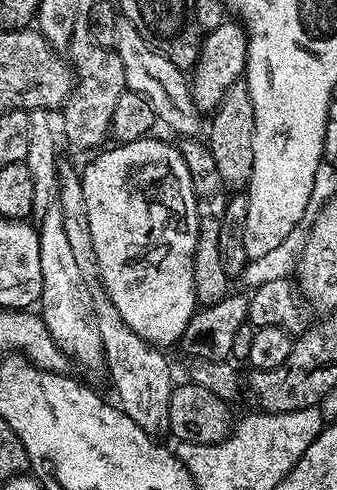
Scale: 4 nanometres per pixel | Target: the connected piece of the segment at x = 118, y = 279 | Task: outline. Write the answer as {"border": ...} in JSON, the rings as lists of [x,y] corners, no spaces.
{"border":[[[146,136],[134,142],[122,142],[110,145],[102,149],[98,158],[93,158],[86,164],[85,170],[80,171],[81,183],[83,184],[83,201],[87,203],[87,224],[91,224],[91,240],[95,242],[95,256],[97,257],[97,267],[101,273],[101,282],[105,285],[107,296],[111,304],[115,304],[119,316],[123,316],[123,324],[131,328],[143,340],[152,342],[158,348],[166,348],[174,342],[180,343],[185,325],[191,320],[191,316],[199,309],[197,293],[195,292],[195,272],[193,271],[193,261],[195,260],[195,244],[197,243],[197,229],[199,220],[195,212],[195,192],[193,191],[193,181],[191,172],[187,172],[187,164],[183,160],[180,149],[169,142],[160,142],[154,136]]]}

